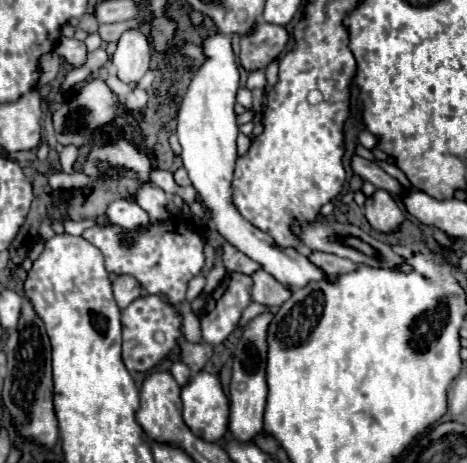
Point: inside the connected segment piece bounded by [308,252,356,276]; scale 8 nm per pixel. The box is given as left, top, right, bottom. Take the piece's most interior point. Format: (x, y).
(332, 265)

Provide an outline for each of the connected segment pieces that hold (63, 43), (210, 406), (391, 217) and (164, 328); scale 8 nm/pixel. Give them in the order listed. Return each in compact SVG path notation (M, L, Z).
M60 38L58 40L58 46L56 46L56 52L66 60L70 62L72 66L82 66L88 58L88 50L86 50L86 44L76 40L76 38Z
M198 372L182 386L182 416L186 426L202 440L216 442L228 426L228 398L214 374Z
M376 190L374 198L366 200L364 212L370 226L378 232L394 232L404 220L404 210L394 202L394 196L386 190Z
M140 296L122 312L122 358L128 370L148 372L176 346L180 336L178 310L166 304L160 296Z

